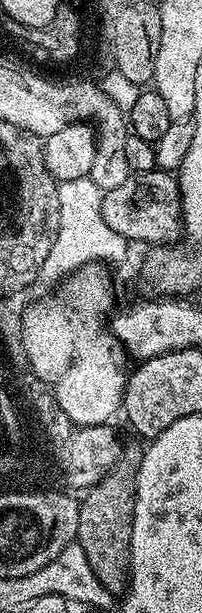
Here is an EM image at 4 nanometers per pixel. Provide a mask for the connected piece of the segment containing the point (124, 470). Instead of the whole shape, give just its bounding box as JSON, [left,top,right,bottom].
[77,438,144,594]

